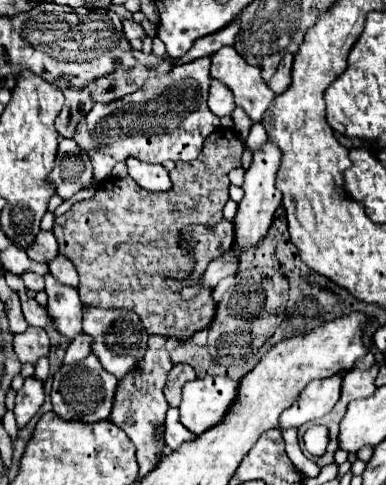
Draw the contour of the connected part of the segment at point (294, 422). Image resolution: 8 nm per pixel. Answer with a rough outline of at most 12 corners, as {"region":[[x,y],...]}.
{"region":[[341,375],[311,381],[279,429],[301,427],[337,403]]}

